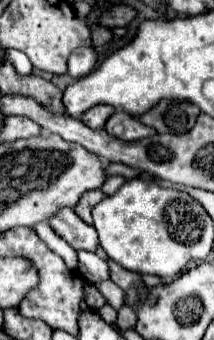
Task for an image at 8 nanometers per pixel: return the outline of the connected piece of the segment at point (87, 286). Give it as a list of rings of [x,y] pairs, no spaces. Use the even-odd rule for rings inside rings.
[[[83,282],[83,292],[85,292],[85,302],[87,302],[87,306],[91,306],[91,308],[101,308],[101,306],[107,304],[95,284]]]

